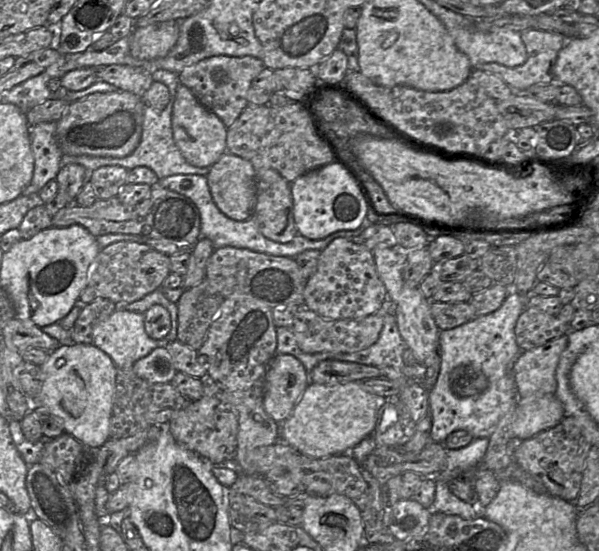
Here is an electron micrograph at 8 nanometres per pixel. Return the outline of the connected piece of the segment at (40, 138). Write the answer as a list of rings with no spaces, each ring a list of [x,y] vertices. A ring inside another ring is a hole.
[[[42,122],[30,127],[34,156],[32,180],[23,194],[37,194],[60,170],[62,152],[56,141],[56,122]]]

